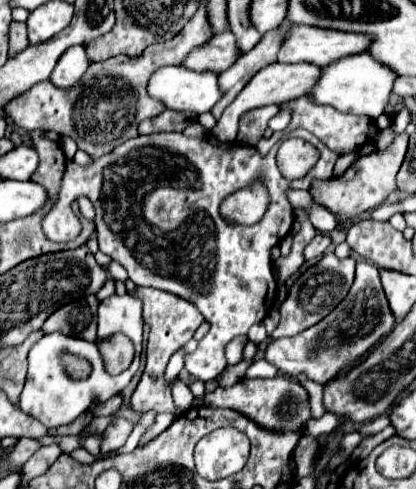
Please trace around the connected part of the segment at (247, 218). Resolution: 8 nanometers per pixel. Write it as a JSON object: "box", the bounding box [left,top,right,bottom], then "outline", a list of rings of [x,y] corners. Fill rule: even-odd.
{"box":[220,179,270,225],"outline":[[[258,179],[246,189],[228,195],[220,205],[220,213],[230,225],[254,225],[258,223],[270,203],[268,189]]]}

